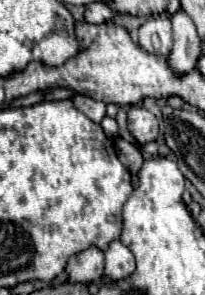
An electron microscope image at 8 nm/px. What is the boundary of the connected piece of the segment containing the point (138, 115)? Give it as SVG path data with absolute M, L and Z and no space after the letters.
M134 105L128 109L128 129L134 139L144 145L158 137L158 119L142 105Z

